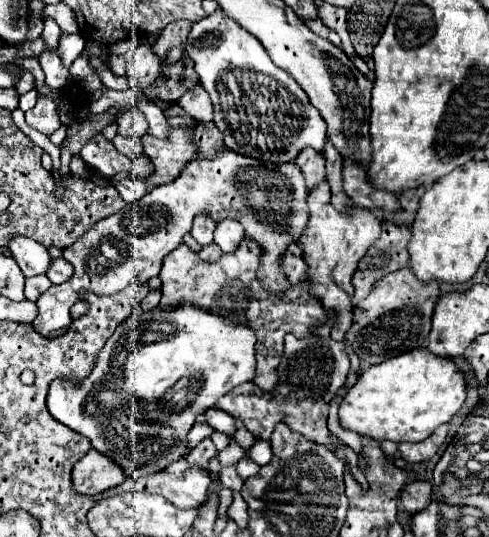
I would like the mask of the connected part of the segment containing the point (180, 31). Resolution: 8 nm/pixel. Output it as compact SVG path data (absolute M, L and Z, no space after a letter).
M175 22L171 26L167 26L167 30L163 30L159 36L159 40L155 42L153 46L153 54L163 62L165 60L165 54L171 46L179 46L187 40L187 34L189 34L189 28L191 24L189 22Z

